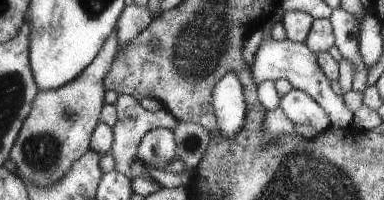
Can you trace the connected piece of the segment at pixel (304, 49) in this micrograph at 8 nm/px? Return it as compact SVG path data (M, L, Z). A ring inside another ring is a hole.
M266 38L258 46L255 62L252 65L252 81L260 83L266 80L284 78L293 88L305 91L320 104L330 116L331 125L334 128L350 128L353 126L353 112L345 108L343 96L336 95L330 86L331 79L322 71L317 62L317 53L314 53L304 42L293 42L292 40L276 41Z

